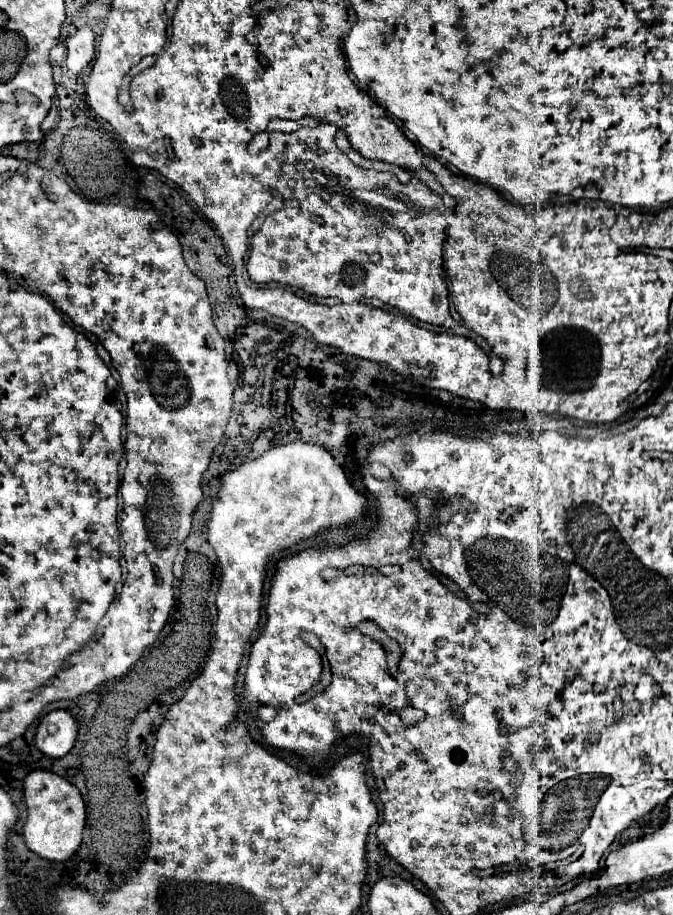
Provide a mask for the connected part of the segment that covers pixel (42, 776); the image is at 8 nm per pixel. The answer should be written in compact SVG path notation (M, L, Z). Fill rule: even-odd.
M32 770L24 778L24 798L28 808L28 818L24 822L22 834L26 846L52 862L68 860L80 848L86 824L86 806L78 788L50 770Z

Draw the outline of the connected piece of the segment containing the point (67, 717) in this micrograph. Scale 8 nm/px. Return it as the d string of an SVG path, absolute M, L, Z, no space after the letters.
M68 710L48 712L36 730L36 746L50 758L62 758L76 742L78 724Z

